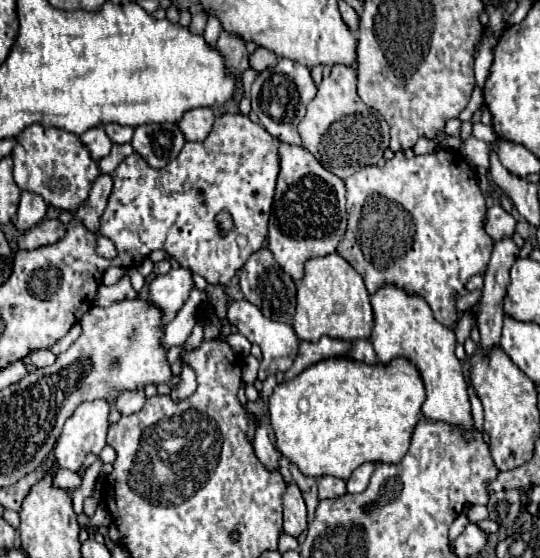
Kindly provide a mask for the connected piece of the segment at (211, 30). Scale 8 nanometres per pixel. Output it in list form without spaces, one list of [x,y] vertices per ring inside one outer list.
[[[210,16],[210,18],[208,18],[208,26],[206,26],[206,30],[204,30],[204,38],[208,40],[208,44],[214,44],[214,42],[218,40],[220,32],[222,32],[220,20],[218,20],[216,16]]]

